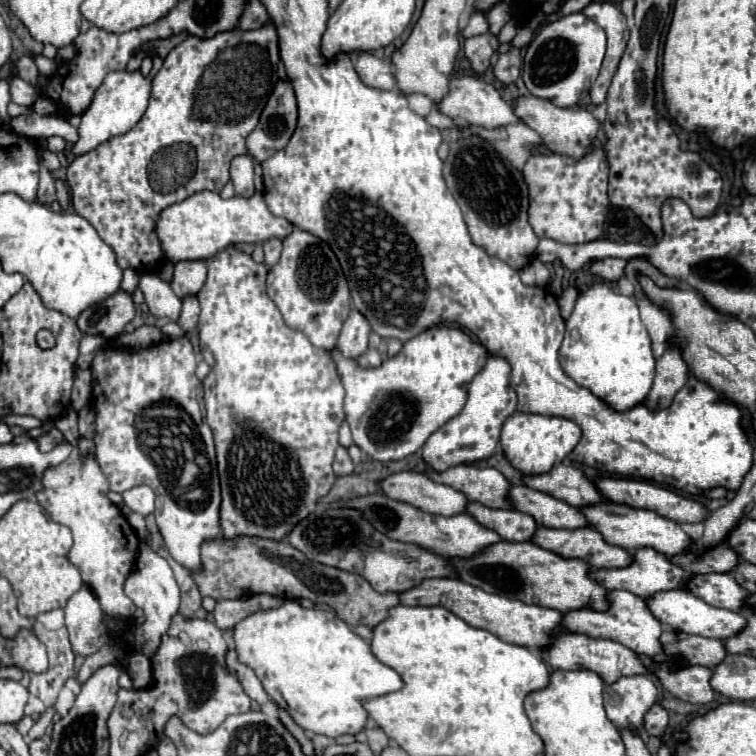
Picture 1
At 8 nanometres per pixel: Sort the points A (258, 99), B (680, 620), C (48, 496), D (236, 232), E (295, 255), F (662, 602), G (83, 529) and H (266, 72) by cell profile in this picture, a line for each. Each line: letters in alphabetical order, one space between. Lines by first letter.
A H
B F
C G
D
E

